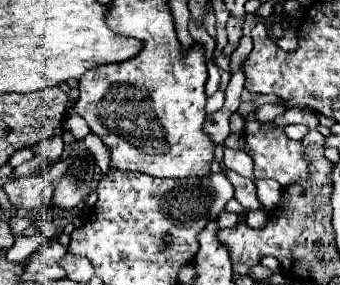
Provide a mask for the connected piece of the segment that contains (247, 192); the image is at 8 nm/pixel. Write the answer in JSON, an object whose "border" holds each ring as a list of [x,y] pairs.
{"border":[[[226,170],[226,178],[232,182],[232,186],[236,188],[234,198],[244,206],[244,210],[252,212],[252,210],[262,210],[264,206],[260,204],[258,196],[256,196],[256,186],[250,178],[242,178],[232,170]]]}

